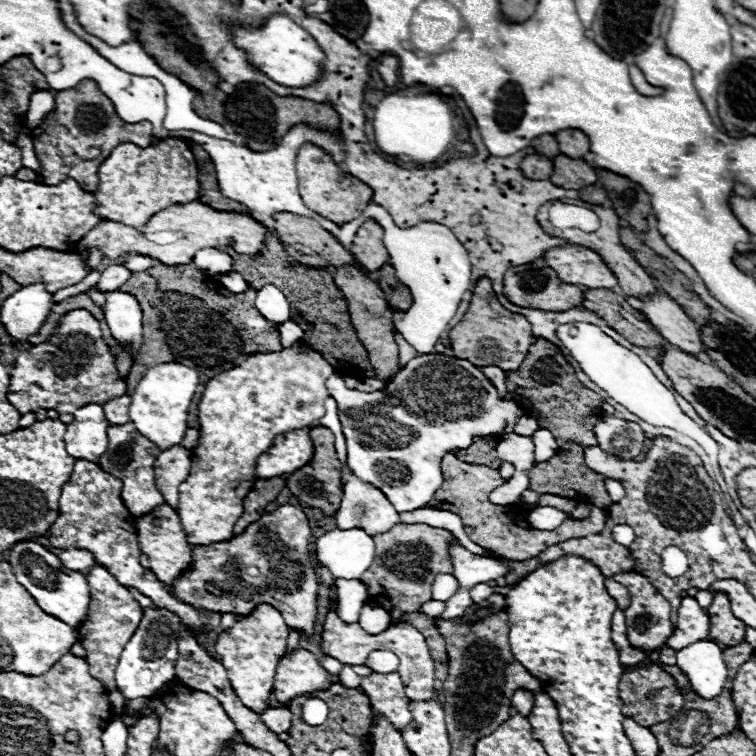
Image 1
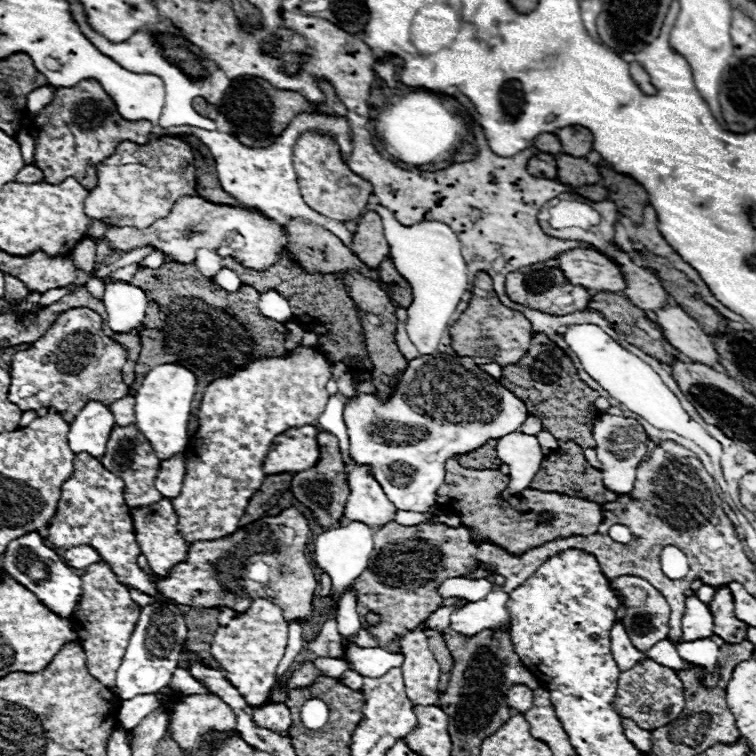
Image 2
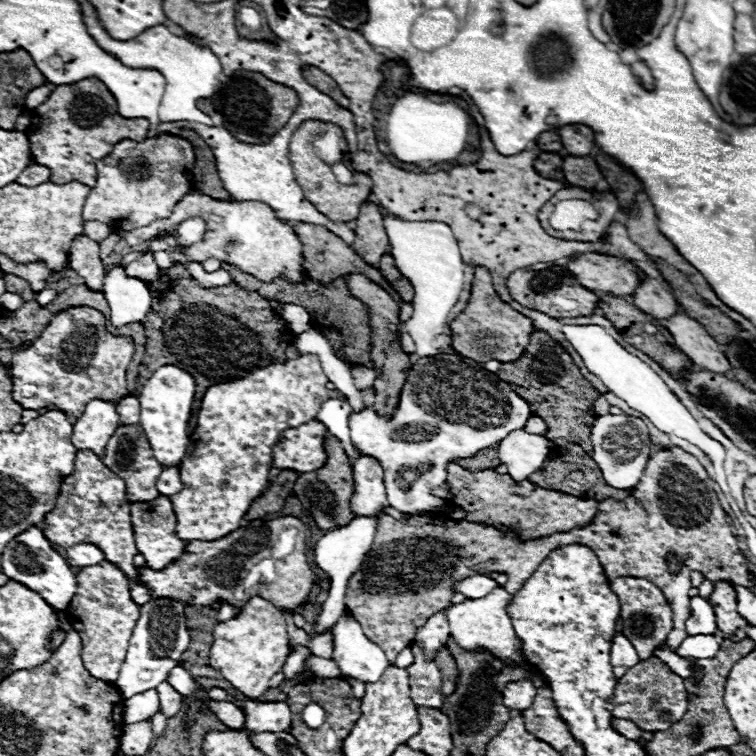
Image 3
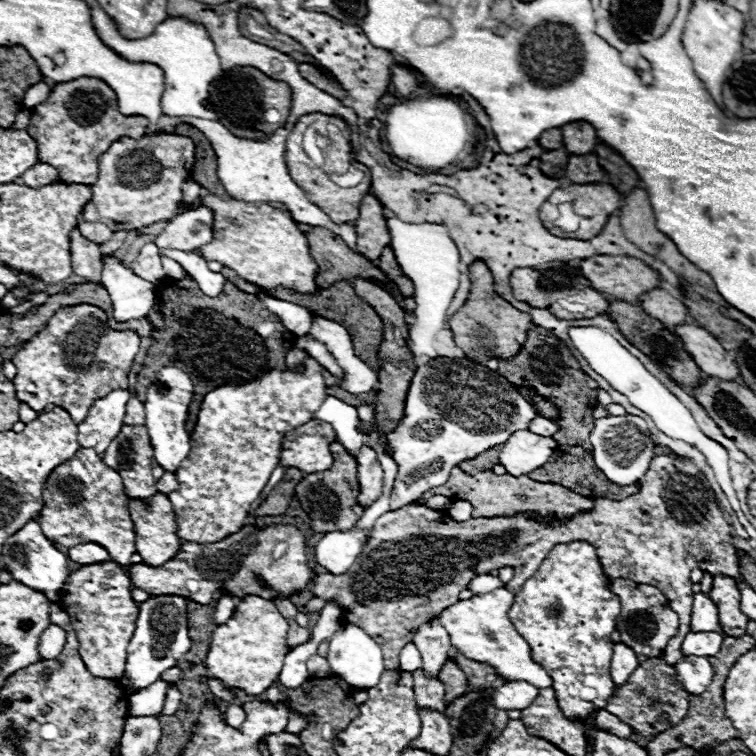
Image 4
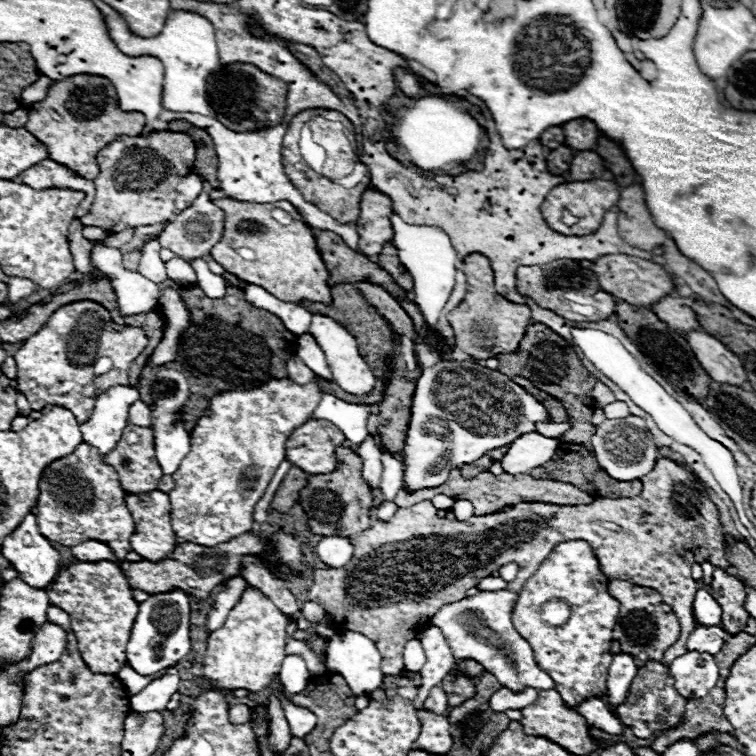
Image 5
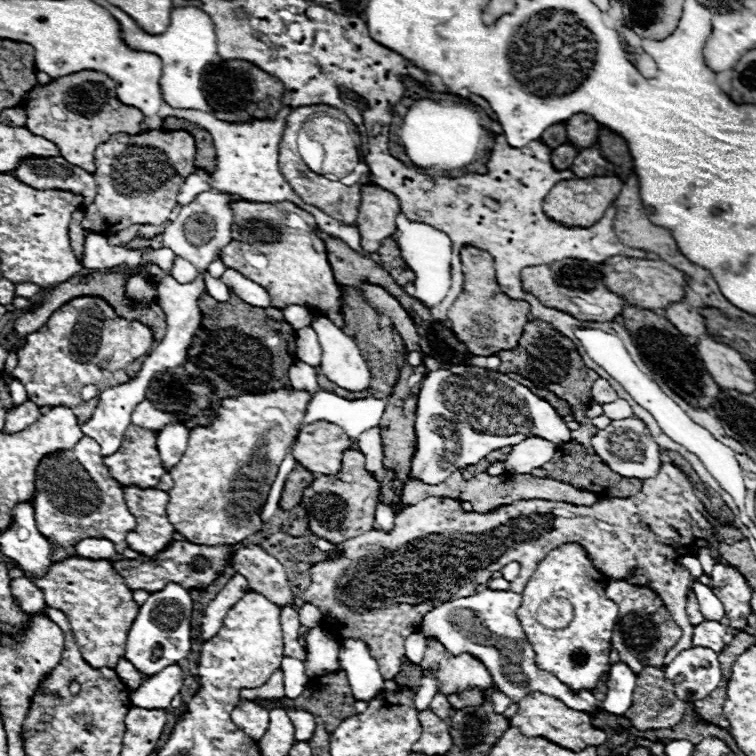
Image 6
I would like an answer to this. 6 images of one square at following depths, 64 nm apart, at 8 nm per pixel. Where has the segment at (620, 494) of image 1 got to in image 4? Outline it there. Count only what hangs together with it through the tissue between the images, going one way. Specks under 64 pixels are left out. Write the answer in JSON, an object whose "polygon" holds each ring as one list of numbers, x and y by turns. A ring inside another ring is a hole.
{"polygon":[[608,416,602,420,596,420,596,444,592,444,594,460,598,466,604,464,604,474,608,480,620,486,636,484,650,468,656,444,650,438,650,432,646,428,646,422,638,416],[628,454,636,454,636,458,626,458]]}

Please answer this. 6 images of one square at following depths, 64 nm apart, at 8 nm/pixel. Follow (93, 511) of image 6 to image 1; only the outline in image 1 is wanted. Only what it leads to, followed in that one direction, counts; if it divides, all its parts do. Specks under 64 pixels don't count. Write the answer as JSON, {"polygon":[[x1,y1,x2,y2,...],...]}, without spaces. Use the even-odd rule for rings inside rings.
{"polygon":[[78,458,74,462,74,472,70,480,62,486,62,496,60,496,60,514,52,528,48,530,48,540,54,548,86,548,96,556,96,564,102,564,108,568,108,572,122,584,136,588,138,592,146,594,156,608,168,608,176,610,176,614,182,618,186,626,194,626,196,630,204,630,198,612,176,600,168,588,146,568,140,566,138,556,140,546,138,546,138,536,136,536,136,526,134,526,134,516,128,512,128,508,122,502,122,482,120,478,104,472,96,462,88,462,84,458]]}

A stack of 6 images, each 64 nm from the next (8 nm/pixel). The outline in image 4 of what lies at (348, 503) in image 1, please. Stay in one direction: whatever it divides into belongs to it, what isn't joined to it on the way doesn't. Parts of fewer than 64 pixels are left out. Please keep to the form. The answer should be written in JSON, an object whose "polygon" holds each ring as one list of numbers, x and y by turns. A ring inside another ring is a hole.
{"polygon":[[366,444,360,448,356,460,358,460,358,480,362,486,358,500,366,508,382,494,382,474,384,472,380,468,376,452]]}

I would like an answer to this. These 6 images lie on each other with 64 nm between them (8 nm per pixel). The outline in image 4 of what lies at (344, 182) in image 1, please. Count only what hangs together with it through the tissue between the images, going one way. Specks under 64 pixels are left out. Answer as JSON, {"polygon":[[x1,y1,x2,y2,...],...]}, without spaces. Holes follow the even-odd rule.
{"polygon":[[304,114,304,116,298,118,296,126,292,128,292,132,290,132,288,138,286,138,286,154,284,154,284,156,286,156,286,166,288,166,290,174,292,174,292,180,304,190,306,198,308,198,312,204,320,206,320,210,324,210,336,224,354,222,354,220,358,218,358,214,360,214,358,208,360,208,360,202,362,202,364,194,370,192,370,176,366,176,366,178,364,178,358,186,354,186,354,188,340,188,338,184,334,184,334,182,330,180,328,174,324,174,318,166,314,166,314,162,312,162,312,160,304,154,304,150,302,150,302,134,304,134,304,130,306,130,308,124,316,122,316,118,320,118,320,114]]}

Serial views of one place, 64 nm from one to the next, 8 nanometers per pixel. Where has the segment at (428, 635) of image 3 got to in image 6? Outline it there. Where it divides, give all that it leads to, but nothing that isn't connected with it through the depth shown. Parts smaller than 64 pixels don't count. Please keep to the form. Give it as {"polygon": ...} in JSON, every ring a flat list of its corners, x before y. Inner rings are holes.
{"polygon":[[424,676,420,688,416,690,416,696,414,696,416,710,428,710,434,696,436,696,436,680,432,676]]}

